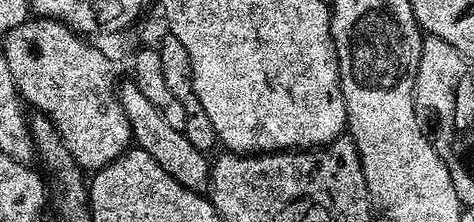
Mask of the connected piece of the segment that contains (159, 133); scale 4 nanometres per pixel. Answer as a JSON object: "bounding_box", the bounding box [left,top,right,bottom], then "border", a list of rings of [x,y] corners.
{"bounding_box":[118,78,212,193],"border":[[[131,78],[125,80],[125,84],[123,81],[119,85],[118,95],[132,126],[135,147],[150,154],[150,158],[154,158],[158,166],[162,166],[162,170],[170,174],[170,178],[174,178],[191,192],[203,193],[209,187],[212,178],[209,153],[198,150],[198,146],[193,146],[190,138],[186,138],[181,129],[167,124],[164,121],[164,115],[154,106],[154,102],[150,102],[150,98],[146,98],[146,94],[138,90],[135,80]]]}

